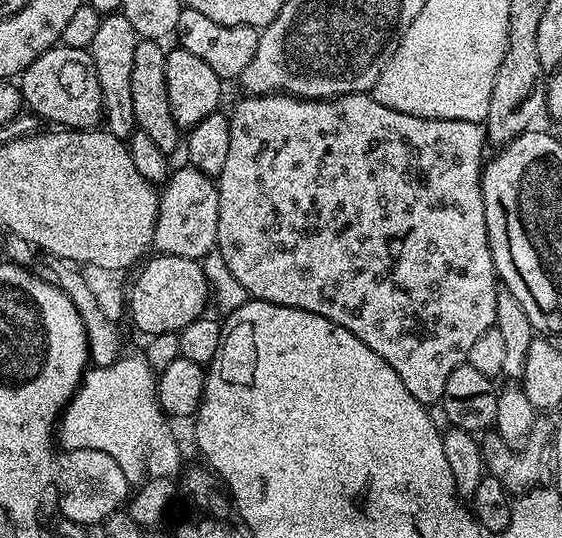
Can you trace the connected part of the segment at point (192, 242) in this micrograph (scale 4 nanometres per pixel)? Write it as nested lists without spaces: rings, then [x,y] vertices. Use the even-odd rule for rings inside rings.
[[[182,165],[182,168],[171,170],[170,178],[166,180],[160,191],[158,201],[158,218],[182,219],[186,226],[186,239],[179,243],[170,243],[164,247],[165,254],[172,257],[188,257],[199,261],[206,258],[218,246],[218,217],[220,197],[215,180],[211,176],[200,173],[195,167]]]

